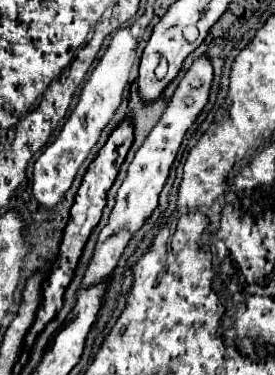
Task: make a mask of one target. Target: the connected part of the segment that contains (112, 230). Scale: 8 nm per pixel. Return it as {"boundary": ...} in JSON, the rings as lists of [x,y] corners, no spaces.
{"boundary":[[[202,55],[192,63],[192,67],[180,79],[178,89],[174,91],[172,101],[168,103],[168,109],[164,111],[160,123],[156,123],[156,127],[150,131],[148,139],[136,151],[136,155],[128,167],[128,177],[124,179],[124,183],[118,189],[116,205],[110,213],[108,225],[102,229],[102,233],[98,237],[96,251],[94,251],[94,257],[92,257],[88,271],[84,275],[82,287],[88,287],[90,283],[98,283],[112,273],[112,269],[118,265],[118,259],[122,257],[128,241],[134,237],[134,233],[148,221],[152,211],[158,207],[158,195],[160,195],[160,191],[170,175],[170,167],[176,159],[176,153],[182,145],[182,139],[184,139],[186,131],[190,129],[190,125],[196,121],[196,117],[202,113],[202,109],[208,103],[212,77],[214,77],[212,61],[208,59],[208,55]]]}

